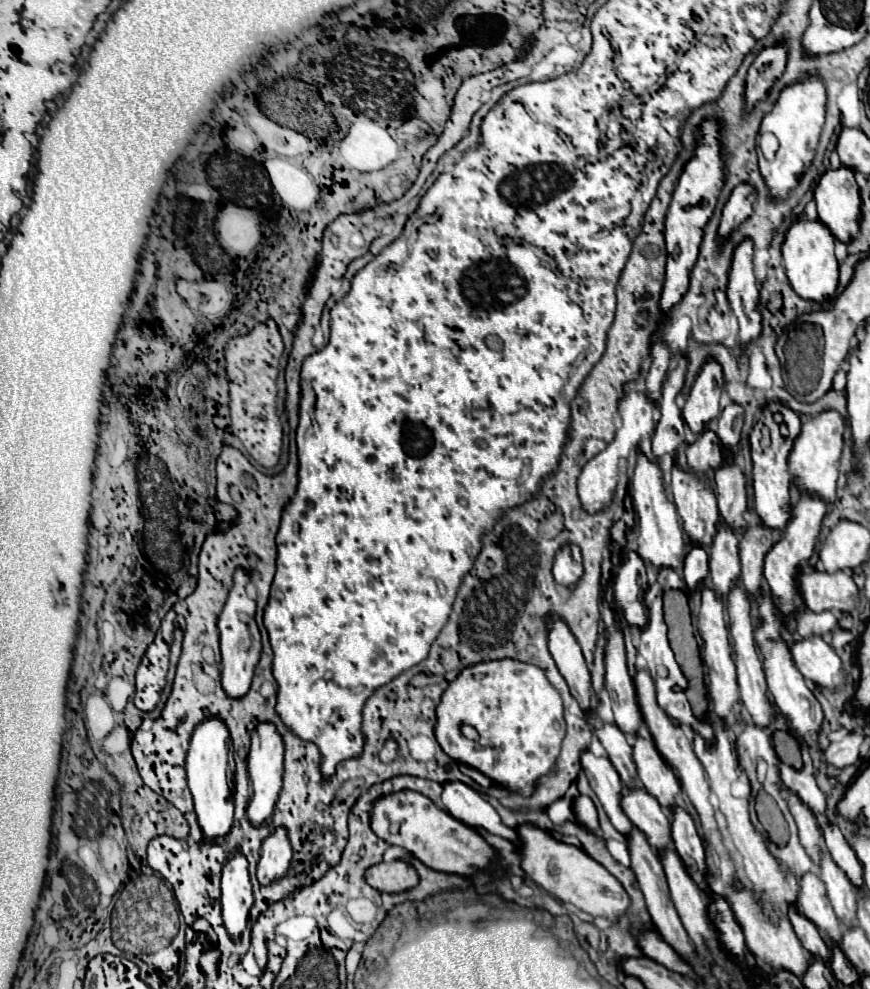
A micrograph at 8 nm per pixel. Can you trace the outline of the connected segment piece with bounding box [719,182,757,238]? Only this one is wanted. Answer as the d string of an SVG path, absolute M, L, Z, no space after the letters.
M741 182L731 192L731 198L723 208L723 218L721 218L721 226L719 226L721 238L727 238L735 226L739 226L745 218L749 218L751 202L755 202L755 198L757 198L757 190L749 182Z

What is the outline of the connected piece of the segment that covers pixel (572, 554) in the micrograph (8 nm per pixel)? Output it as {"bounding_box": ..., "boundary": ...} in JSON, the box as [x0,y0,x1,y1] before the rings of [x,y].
{"bounding_box":[553,544,583,586],"boundary":[[[565,544],[557,554],[555,554],[555,564],[553,564],[553,576],[559,584],[563,586],[573,586],[583,574],[581,566],[581,550],[575,544]]]}

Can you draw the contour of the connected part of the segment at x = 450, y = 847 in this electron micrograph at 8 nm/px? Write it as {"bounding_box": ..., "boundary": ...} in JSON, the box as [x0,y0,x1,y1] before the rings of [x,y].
{"bounding_box":[371,790,495,876],"boundary":[[[401,790],[377,798],[371,808],[371,830],[387,844],[405,848],[425,866],[439,872],[469,876],[475,870],[489,868],[495,860],[493,848],[475,832],[475,828],[459,822],[449,812],[437,808],[427,796],[413,790]]]}

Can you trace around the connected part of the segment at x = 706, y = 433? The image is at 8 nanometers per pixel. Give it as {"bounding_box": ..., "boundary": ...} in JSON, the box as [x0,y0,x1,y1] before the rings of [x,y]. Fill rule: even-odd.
{"bounding_box":[685,428,723,474],"boundary":[[[709,428],[697,434],[695,442],[685,444],[685,454],[689,468],[701,474],[711,474],[717,466],[721,466],[721,458],[723,458],[721,442],[717,434],[711,432]]]}

